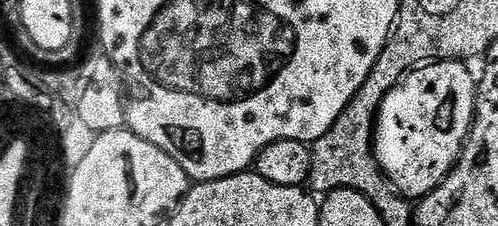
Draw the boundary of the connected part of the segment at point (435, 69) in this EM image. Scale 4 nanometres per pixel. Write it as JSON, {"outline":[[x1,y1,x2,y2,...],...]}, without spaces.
{"outline":[[435,60,411,70,382,101,374,127,374,155,390,182,410,200,421,200,431,194,454,171,454,165,462,157,462,149,474,127,476,105,476,78,466,66,469,65,462,60]]}

